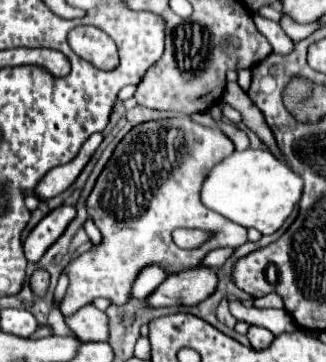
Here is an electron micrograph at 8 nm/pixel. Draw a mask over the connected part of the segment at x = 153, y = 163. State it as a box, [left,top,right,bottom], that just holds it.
[59,115,247,317]

